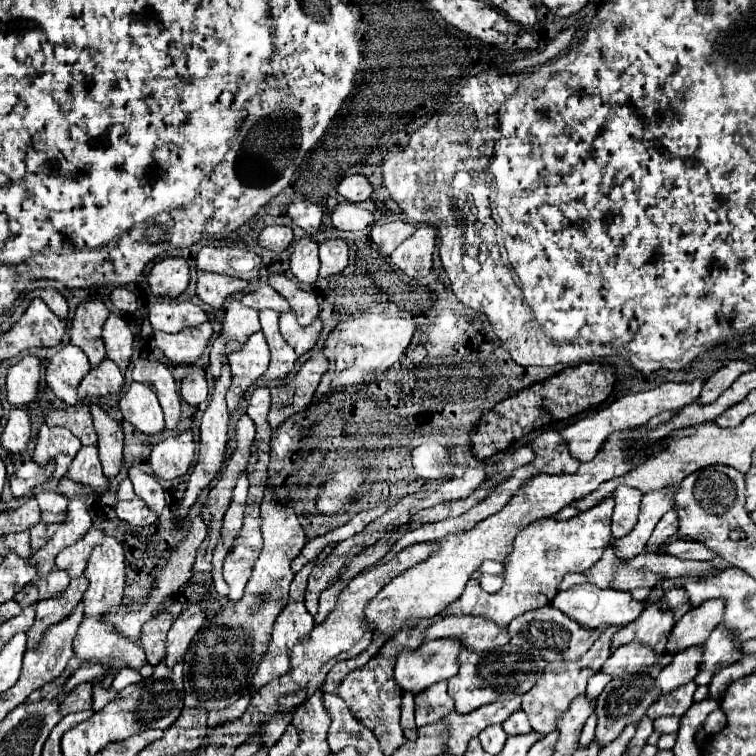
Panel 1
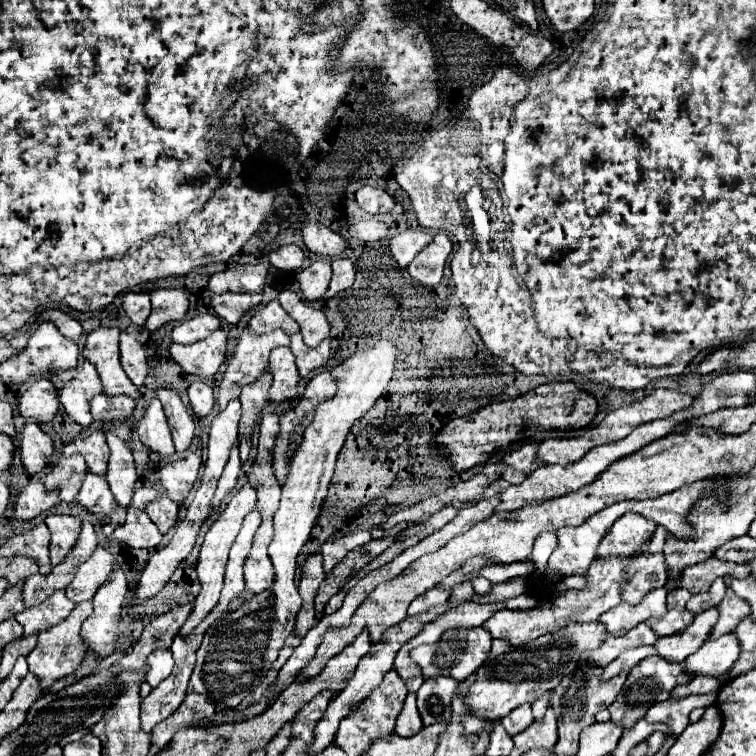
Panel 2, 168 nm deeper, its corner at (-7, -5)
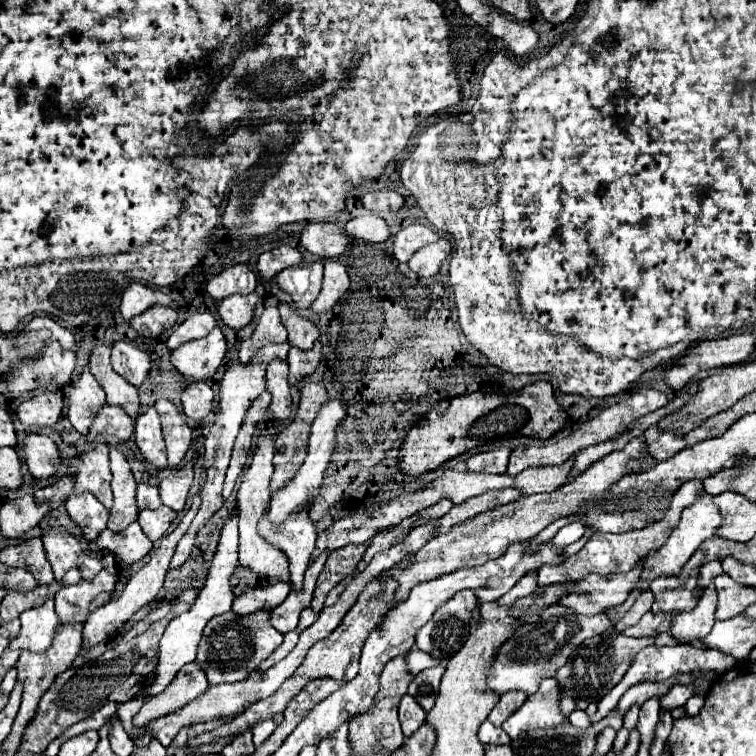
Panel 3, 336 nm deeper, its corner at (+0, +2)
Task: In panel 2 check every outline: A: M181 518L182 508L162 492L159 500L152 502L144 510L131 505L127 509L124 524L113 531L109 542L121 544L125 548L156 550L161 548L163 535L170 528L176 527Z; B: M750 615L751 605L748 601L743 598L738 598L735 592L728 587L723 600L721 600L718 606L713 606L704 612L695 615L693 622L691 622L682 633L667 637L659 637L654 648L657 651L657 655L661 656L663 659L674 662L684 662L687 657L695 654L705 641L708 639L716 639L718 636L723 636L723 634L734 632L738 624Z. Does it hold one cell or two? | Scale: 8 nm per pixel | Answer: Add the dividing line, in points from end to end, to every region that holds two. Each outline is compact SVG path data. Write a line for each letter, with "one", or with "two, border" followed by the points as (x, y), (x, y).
A: two, border (143, 511), (152, 523), (162, 535)
B: two, border (718, 606), (718, 618), (711, 630), (710, 638)

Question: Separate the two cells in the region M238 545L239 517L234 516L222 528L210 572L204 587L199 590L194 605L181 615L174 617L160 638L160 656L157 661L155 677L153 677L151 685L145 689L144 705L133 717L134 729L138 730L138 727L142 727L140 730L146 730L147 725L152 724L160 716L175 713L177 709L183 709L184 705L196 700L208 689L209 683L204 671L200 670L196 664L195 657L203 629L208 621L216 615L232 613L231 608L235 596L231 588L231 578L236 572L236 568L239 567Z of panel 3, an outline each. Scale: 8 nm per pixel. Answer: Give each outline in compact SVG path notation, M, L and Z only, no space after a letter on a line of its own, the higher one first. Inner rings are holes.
M234 516L222 528L210 572L207 575L204 587L201 587L201 590L199 590L199 595L197 595L194 605L181 615L174 617L166 626L164 634L160 638L160 656L157 661L153 682L145 689L145 698L143 699L145 702L151 700L154 696L159 696L159 693L164 692L164 689L168 688L168 685L175 680L176 675L185 665L195 662L198 643L202 638L203 629L208 624L208 621L212 617L216 617L216 615L232 613L231 608L235 596L231 588L231 578L233 573L236 572L236 568L239 567L238 545L239 517Z
M196 662L185 665L164 692L142 705L140 711L133 717L134 729L142 727L140 730L146 730L147 725L152 724L160 716L175 713L177 709L183 709L184 705L196 700L208 687L204 671L199 669Z

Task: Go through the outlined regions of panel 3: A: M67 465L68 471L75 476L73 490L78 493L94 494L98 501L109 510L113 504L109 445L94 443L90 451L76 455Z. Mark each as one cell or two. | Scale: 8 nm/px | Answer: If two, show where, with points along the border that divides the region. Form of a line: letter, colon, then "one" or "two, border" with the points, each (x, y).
A: one

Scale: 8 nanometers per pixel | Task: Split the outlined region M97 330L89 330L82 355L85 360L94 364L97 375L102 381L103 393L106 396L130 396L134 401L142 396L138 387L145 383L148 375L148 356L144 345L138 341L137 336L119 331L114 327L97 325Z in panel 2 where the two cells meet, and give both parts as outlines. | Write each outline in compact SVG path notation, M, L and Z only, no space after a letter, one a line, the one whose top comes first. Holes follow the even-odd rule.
M97 325L97 330L89 330L82 355L94 364L102 381L106 396L130 396L134 401L142 396L121 367L120 331L114 327Z
M120 331L120 362L129 380L140 387L148 375L148 356L137 336Z

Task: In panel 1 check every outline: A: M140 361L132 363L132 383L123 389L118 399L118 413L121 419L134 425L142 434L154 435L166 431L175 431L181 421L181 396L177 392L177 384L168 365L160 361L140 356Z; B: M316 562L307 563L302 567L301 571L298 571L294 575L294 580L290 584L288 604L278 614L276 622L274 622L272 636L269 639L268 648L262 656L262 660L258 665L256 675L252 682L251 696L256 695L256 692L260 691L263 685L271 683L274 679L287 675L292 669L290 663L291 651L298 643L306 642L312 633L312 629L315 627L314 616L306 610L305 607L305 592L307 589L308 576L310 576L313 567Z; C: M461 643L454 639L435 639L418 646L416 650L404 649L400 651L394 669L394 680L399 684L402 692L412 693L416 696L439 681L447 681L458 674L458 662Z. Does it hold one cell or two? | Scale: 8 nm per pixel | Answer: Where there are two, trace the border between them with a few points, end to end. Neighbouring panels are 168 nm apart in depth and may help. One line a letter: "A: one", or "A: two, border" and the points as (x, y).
A: two, border (133, 381), (143, 382), (156, 395), (164, 417), (164, 428), (166, 430)
B: one
C: one

